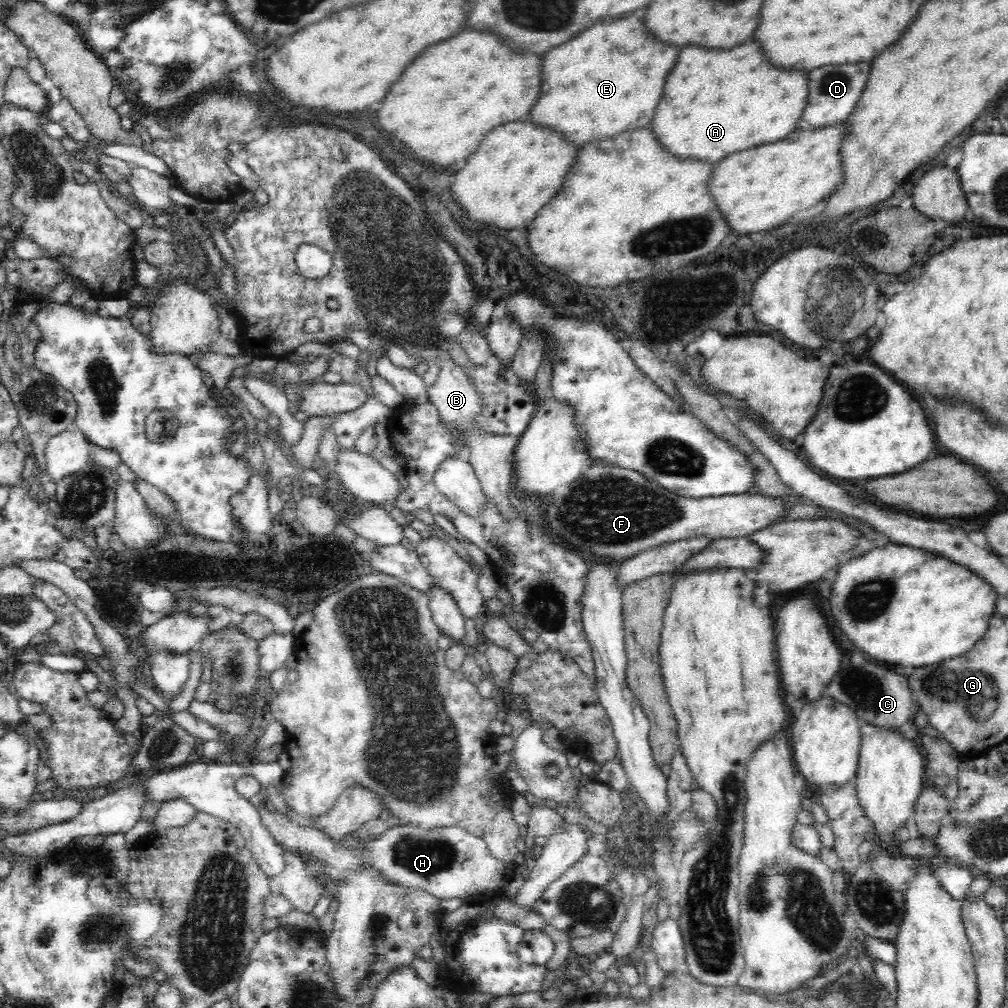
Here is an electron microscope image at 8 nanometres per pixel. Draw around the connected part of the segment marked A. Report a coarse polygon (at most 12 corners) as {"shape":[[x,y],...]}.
{"shape":[[756,44],[687,45],[652,124],[718,164],[784,140],[808,78]]}

